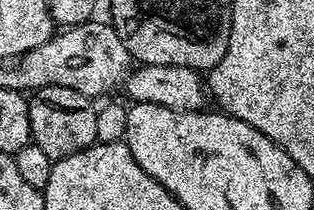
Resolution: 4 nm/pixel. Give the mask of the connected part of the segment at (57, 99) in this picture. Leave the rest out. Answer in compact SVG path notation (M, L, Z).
M45 86L33 91L28 98L28 120L32 141L52 160L67 158L98 142L96 136L95 103L80 91L63 86Z

